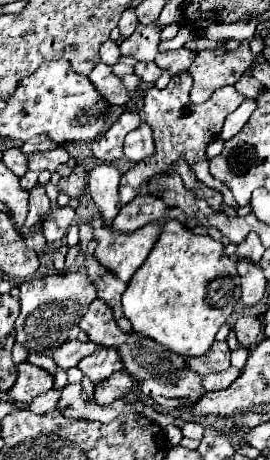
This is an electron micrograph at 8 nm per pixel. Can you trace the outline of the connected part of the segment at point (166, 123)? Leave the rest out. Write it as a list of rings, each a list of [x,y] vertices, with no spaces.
[[[188,72],[172,78],[164,90],[150,88],[144,98],[144,114],[146,114],[146,124],[154,132],[154,142],[156,142],[156,152],[138,162],[132,170],[126,172],[126,176],[120,178],[120,206],[126,206],[138,192],[144,182],[148,182],[152,176],[160,172],[172,170],[172,164],[184,156],[188,164],[194,164],[202,158],[206,158],[206,146],[212,138],[220,136],[224,118],[234,112],[242,104],[242,94],[236,92],[234,86],[224,86],[214,92],[210,100],[204,104],[192,104],[188,98],[188,92],[192,88],[192,76]]]

